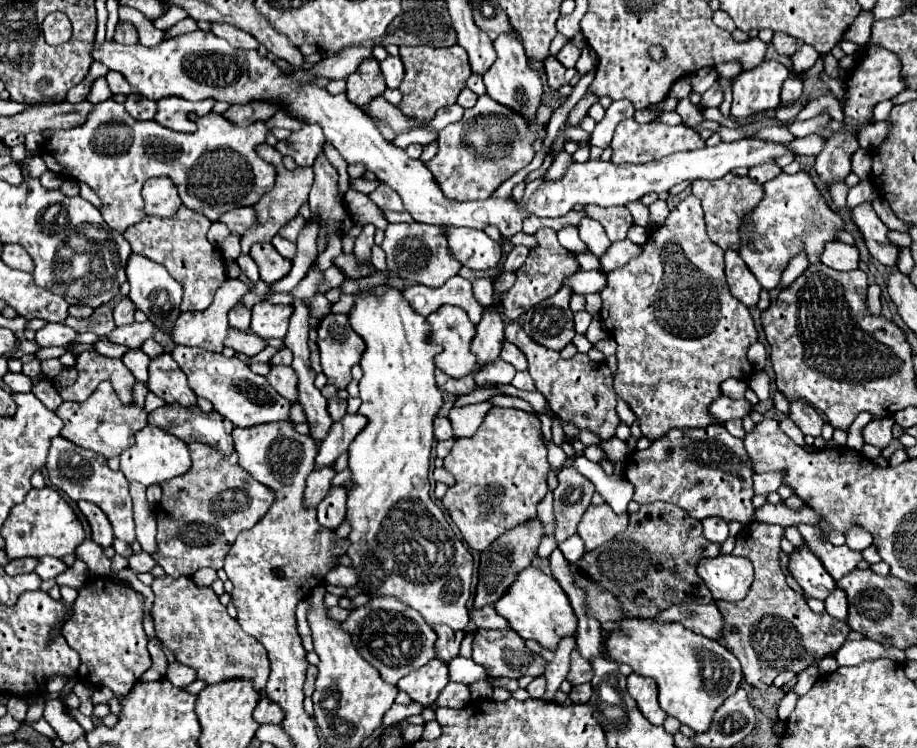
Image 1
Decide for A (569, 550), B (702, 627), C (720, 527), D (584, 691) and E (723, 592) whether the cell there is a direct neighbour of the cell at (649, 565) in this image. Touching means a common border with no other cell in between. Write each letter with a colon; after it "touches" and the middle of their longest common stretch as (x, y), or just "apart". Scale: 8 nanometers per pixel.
A: touches (579, 559)
B: touches (681, 603)
C: touches (706, 537)
D: apart
E: touches (702, 578)

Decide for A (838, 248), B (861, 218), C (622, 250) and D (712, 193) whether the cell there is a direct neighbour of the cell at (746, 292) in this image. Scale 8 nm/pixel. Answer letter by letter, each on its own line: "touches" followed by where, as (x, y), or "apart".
A: apart
B: apart
C: apart
D: touches (731, 250)

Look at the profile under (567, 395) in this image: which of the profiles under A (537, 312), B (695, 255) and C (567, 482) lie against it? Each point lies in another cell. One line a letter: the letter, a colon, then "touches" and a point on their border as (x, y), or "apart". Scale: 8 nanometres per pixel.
A: touches (537, 341)
B: touches (613, 387)
C: apart

